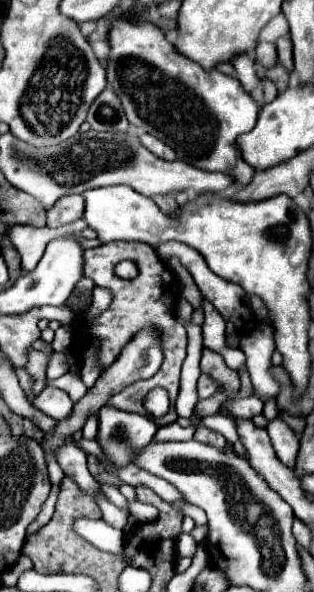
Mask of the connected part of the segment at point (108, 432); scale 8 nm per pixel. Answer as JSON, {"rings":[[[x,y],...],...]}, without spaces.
{"rings":[[[102,406],[98,418],[98,442],[110,460],[118,466],[130,464],[132,452],[146,446],[158,430],[150,416],[114,410],[112,406]]]}

